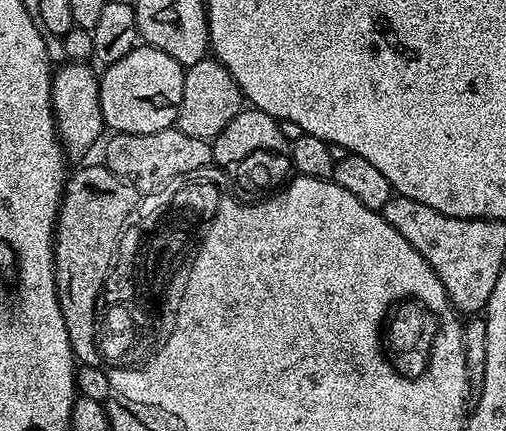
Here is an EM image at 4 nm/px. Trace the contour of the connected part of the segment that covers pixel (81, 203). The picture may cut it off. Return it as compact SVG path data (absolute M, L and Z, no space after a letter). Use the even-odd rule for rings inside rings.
M96 162L80 172L66 177L63 199L59 201L59 215L55 217L55 288L59 292L61 318L65 318L65 331L69 334L69 346L76 361L83 366L99 364L98 348L95 345L97 331L97 301L102 297L107 277L113 267L115 246L119 234L135 204L140 203L140 193L131 184L126 184L117 174L110 172L102 163Z

